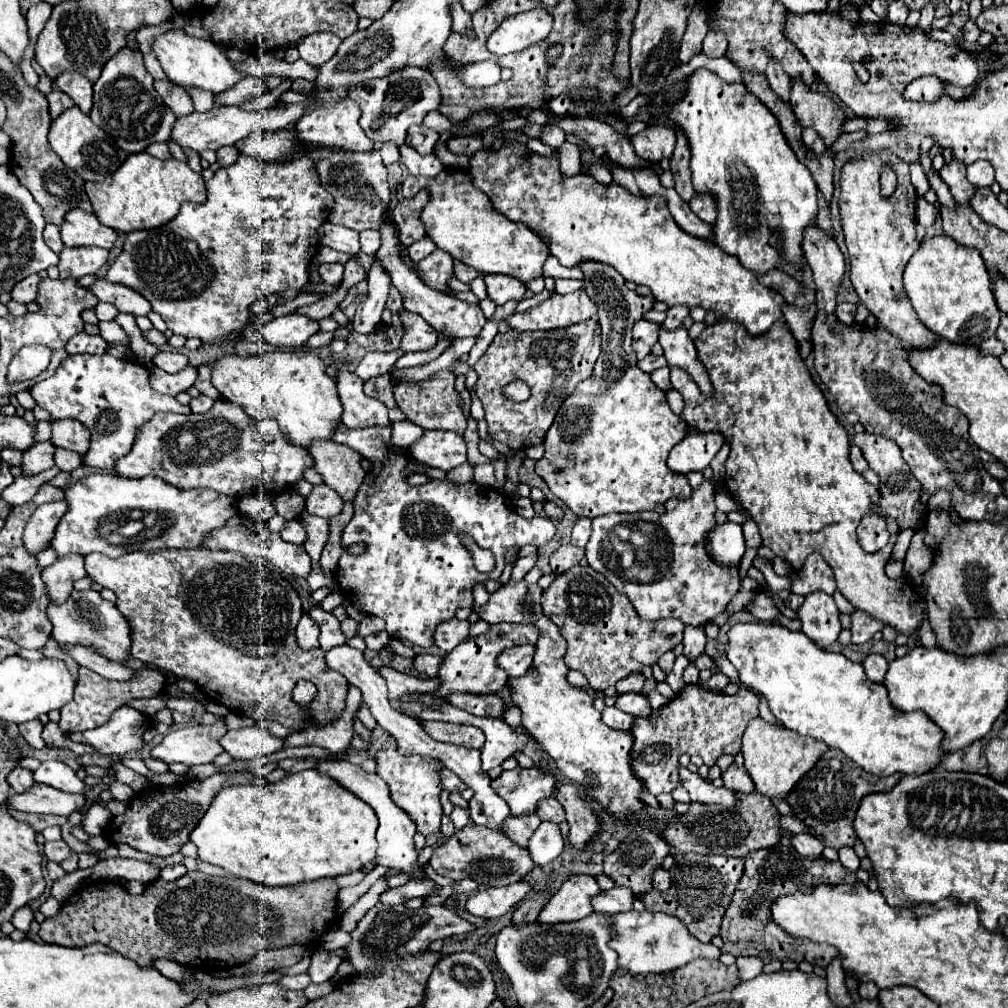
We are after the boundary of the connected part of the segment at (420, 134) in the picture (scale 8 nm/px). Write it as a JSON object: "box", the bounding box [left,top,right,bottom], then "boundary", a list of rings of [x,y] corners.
{"box":[404,126,440,156],"boundary":[[[414,126],[414,128],[410,128],[404,144],[414,148],[418,154],[424,156],[424,154],[430,154],[434,150],[434,144],[436,144],[438,138],[440,136],[438,136],[436,130],[430,130],[426,126]]]}

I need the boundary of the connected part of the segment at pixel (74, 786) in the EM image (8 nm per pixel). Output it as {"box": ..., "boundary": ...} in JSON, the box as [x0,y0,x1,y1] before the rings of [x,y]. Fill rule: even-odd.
{"box":[34,760,84,794],"boundary":[[[46,760],[34,772],[34,780],[70,794],[84,794],[84,784],[76,772],[60,760]]]}

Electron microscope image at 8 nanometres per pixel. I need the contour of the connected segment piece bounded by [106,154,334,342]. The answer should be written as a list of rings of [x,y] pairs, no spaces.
[[[302,154],[300,160],[292,160],[292,162],[282,162],[282,164],[260,164],[256,158],[250,156],[238,156],[238,160],[228,166],[228,168],[220,168],[214,172],[214,176],[206,182],[208,188],[208,200],[204,204],[192,204],[192,202],[184,202],[180,208],[180,214],[170,220],[168,224],[154,228],[154,230],[138,230],[138,232],[130,232],[126,236],[124,242],[124,250],[122,254],[116,258],[116,262],[110,266],[106,280],[114,280],[120,284],[128,284],[130,288],[134,288],[136,292],[142,292],[142,296],[152,304],[152,310],[158,312],[162,316],[162,320],[166,322],[166,326],[174,332],[174,334],[182,334],[188,338],[200,338],[202,342],[210,342],[210,340],[218,340],[234,330],[240,330],[242,326],[246,326],[248,318],[250,318],[250,306],[260,298],[260,296],[268,296],[272,292],[282,292],[288,288],[300,290],[306,282],[306,264],[318,254],[320,250],[320,242],[318,242],[318,234],[316,228],[320,224],[326,222],[326,216],[330,212],[330,208],[334,206],[332,196],[320,186],[314,164]]]

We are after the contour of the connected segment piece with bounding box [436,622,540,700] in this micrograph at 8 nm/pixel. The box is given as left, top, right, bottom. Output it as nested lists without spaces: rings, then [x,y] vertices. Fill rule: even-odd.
[[[494,624],[490,626],[490,630],[482,636],[476,638],[468,638],[462,644],[458,644],[450,654],[446,654],[438,678],[440,678],[440,688],[436,690],[436,696],[442,700],[444,696],[452,694],[452,692],[470,692],[470,694],[496,694],[498,690],[506,685],[508,680],[507,673],[498,666],[496,658],[504,648],[512,648],[518,644],[534,644],[534,634],[536,640],[540,638],[540,632],[534,624]],[[522,626],[530,626],[530,628],[522,628]]]

